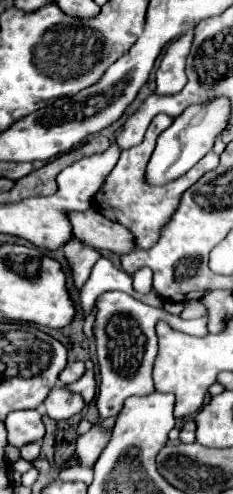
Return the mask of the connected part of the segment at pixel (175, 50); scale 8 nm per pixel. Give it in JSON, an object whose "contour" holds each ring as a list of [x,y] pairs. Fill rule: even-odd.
{"contour":[[[188,32],[168,46],[168,50],[160,62],[160,68],[156,70],[156,84],[158,84],[156,92],[176,94],[184,88],[184,84],[186,84],[184,66],[186,66],[188,52],[192,48],[192,40],[194,40],[194,32]]]}

